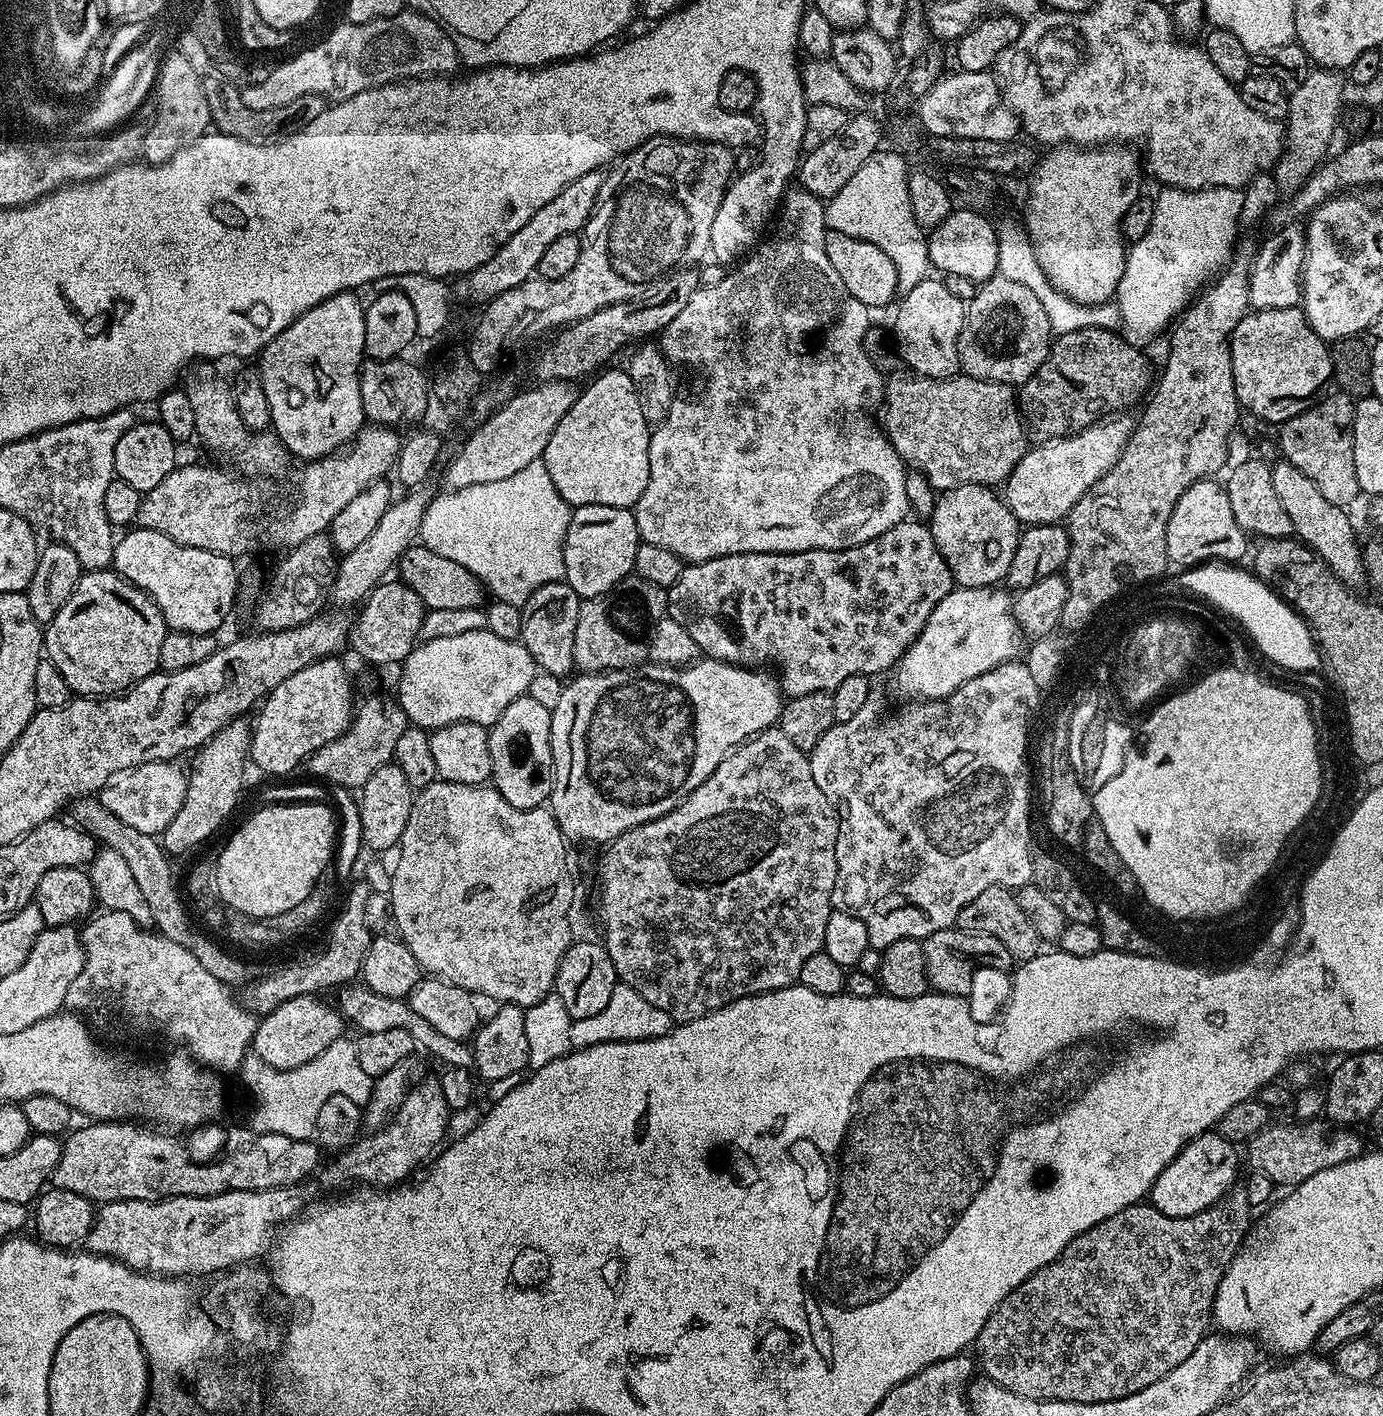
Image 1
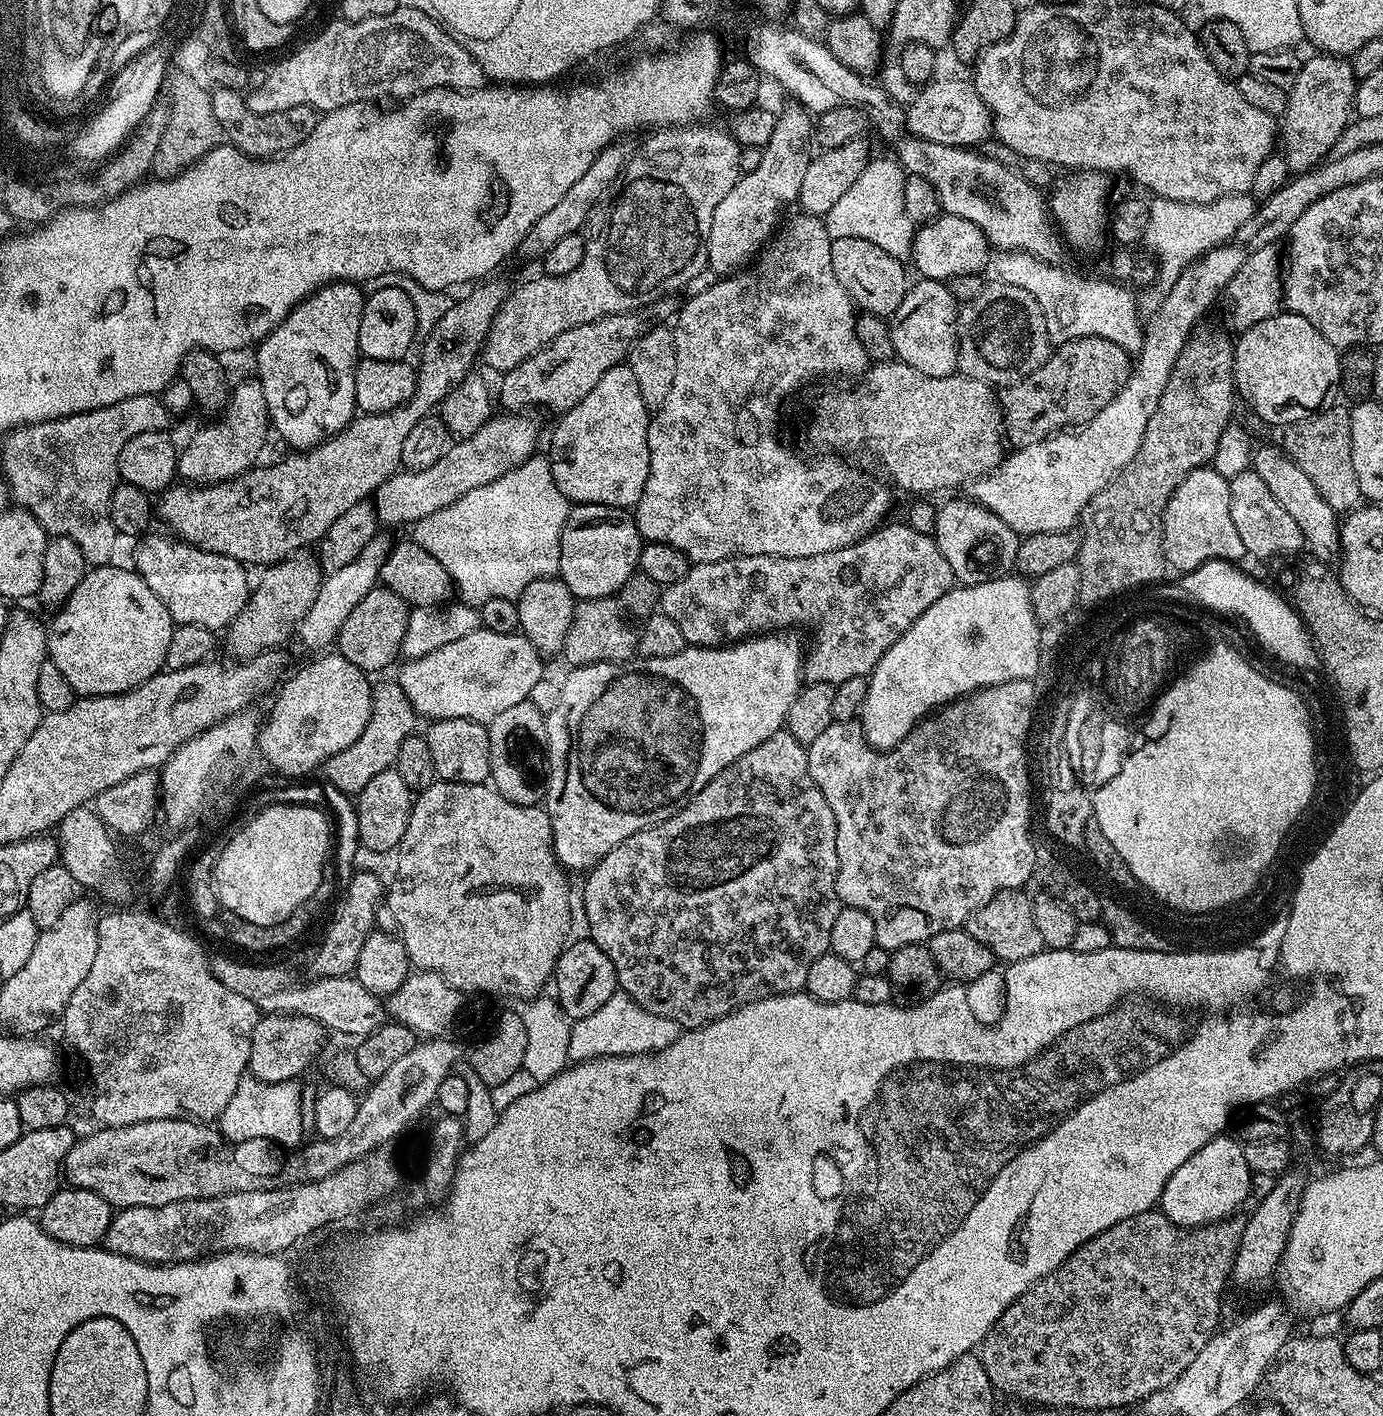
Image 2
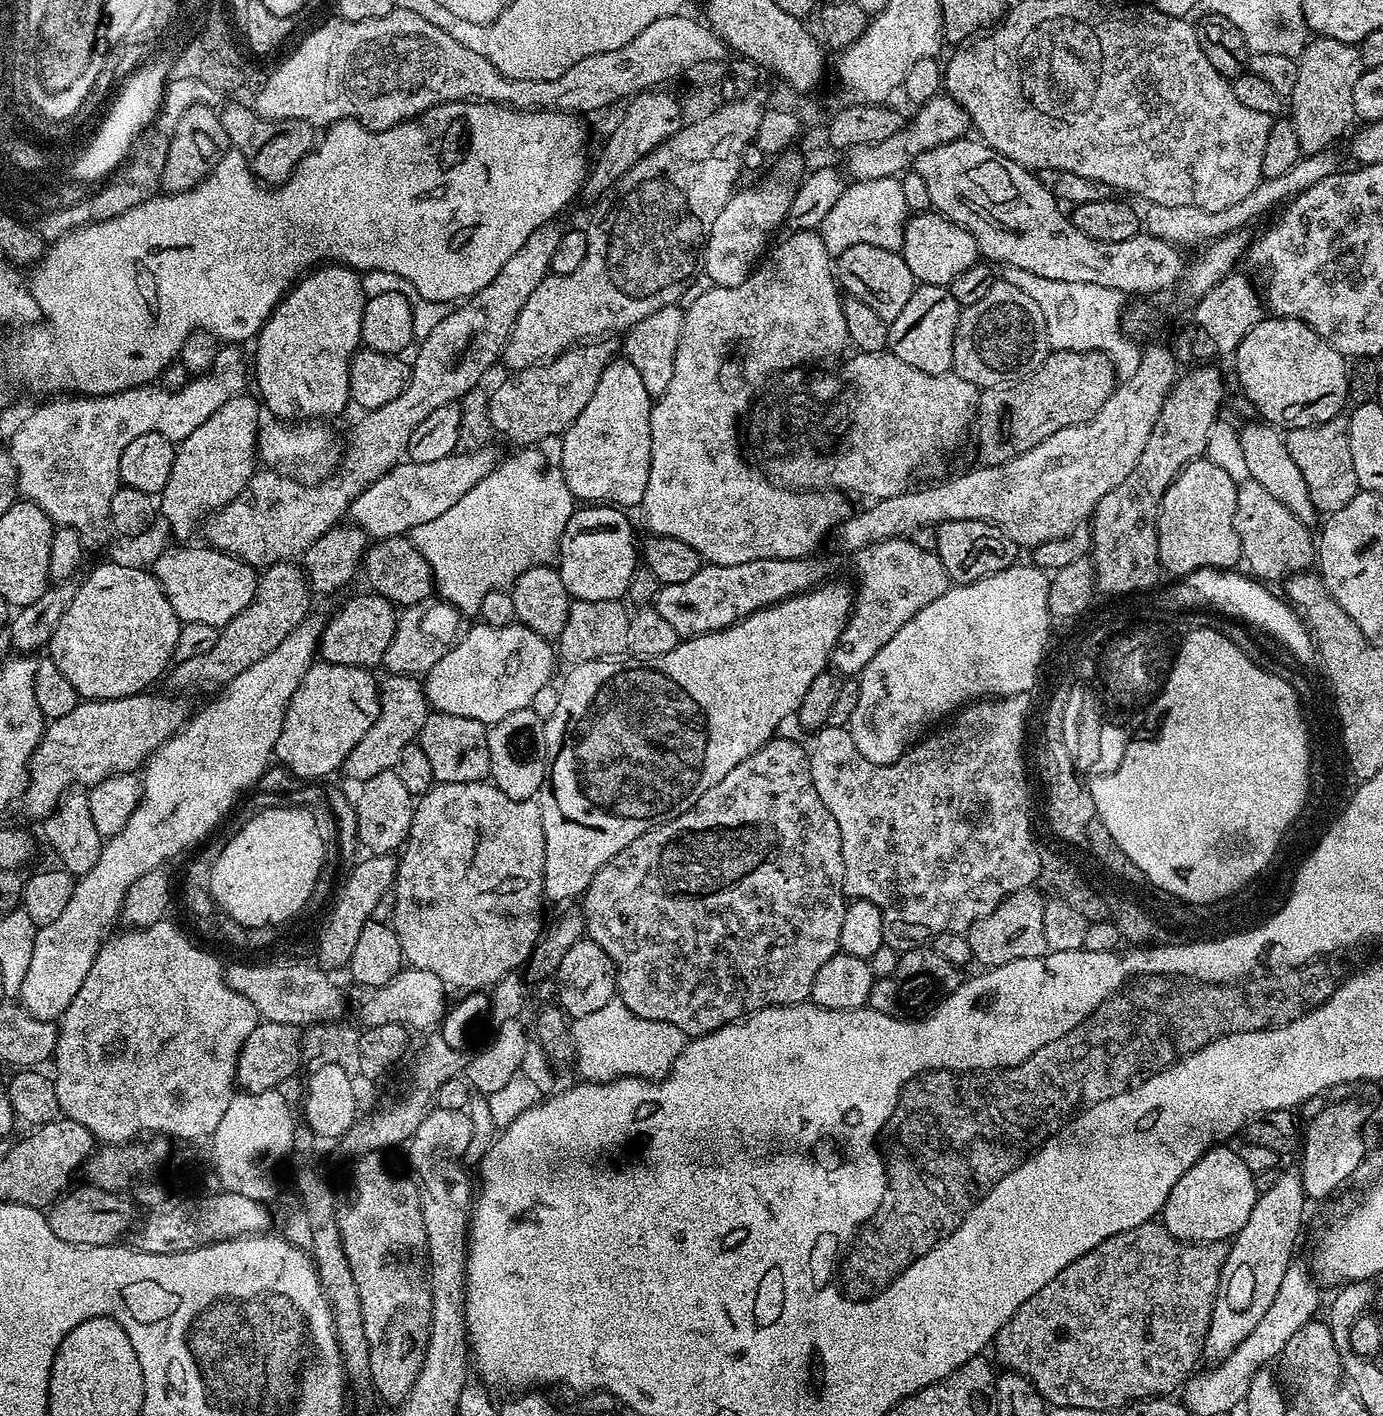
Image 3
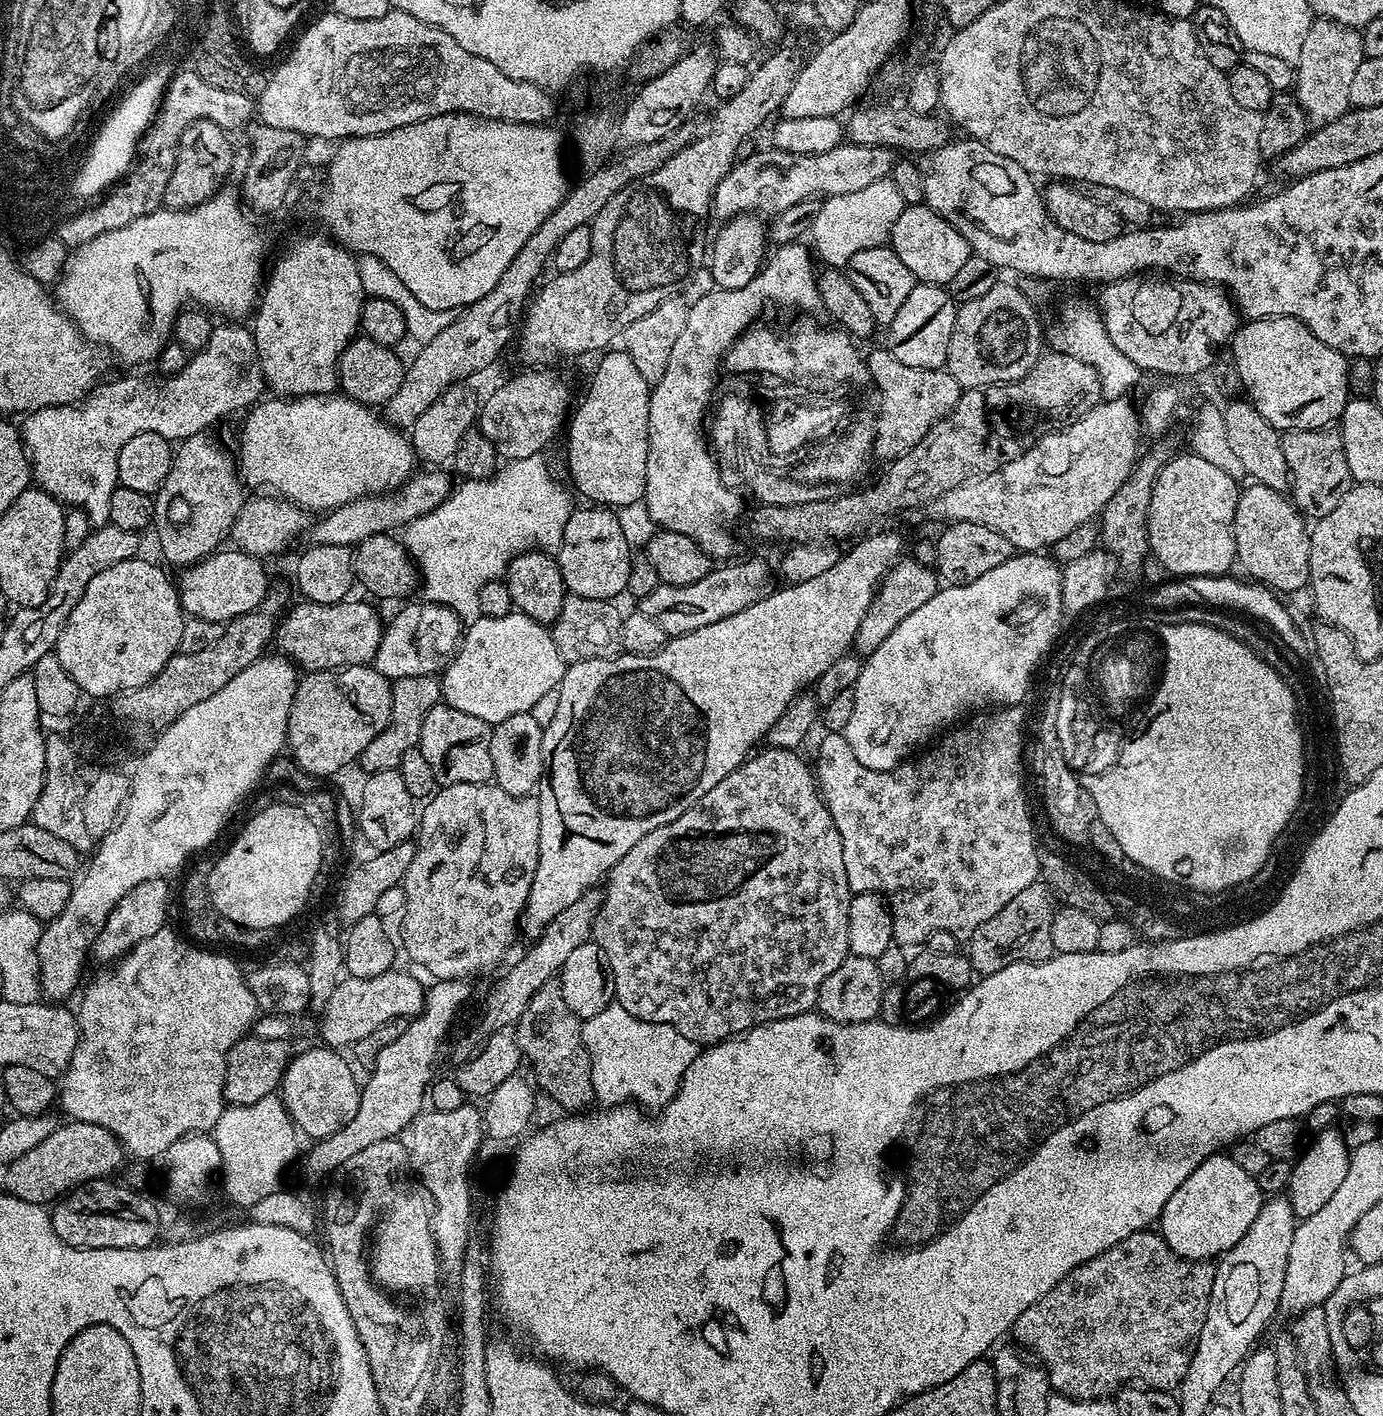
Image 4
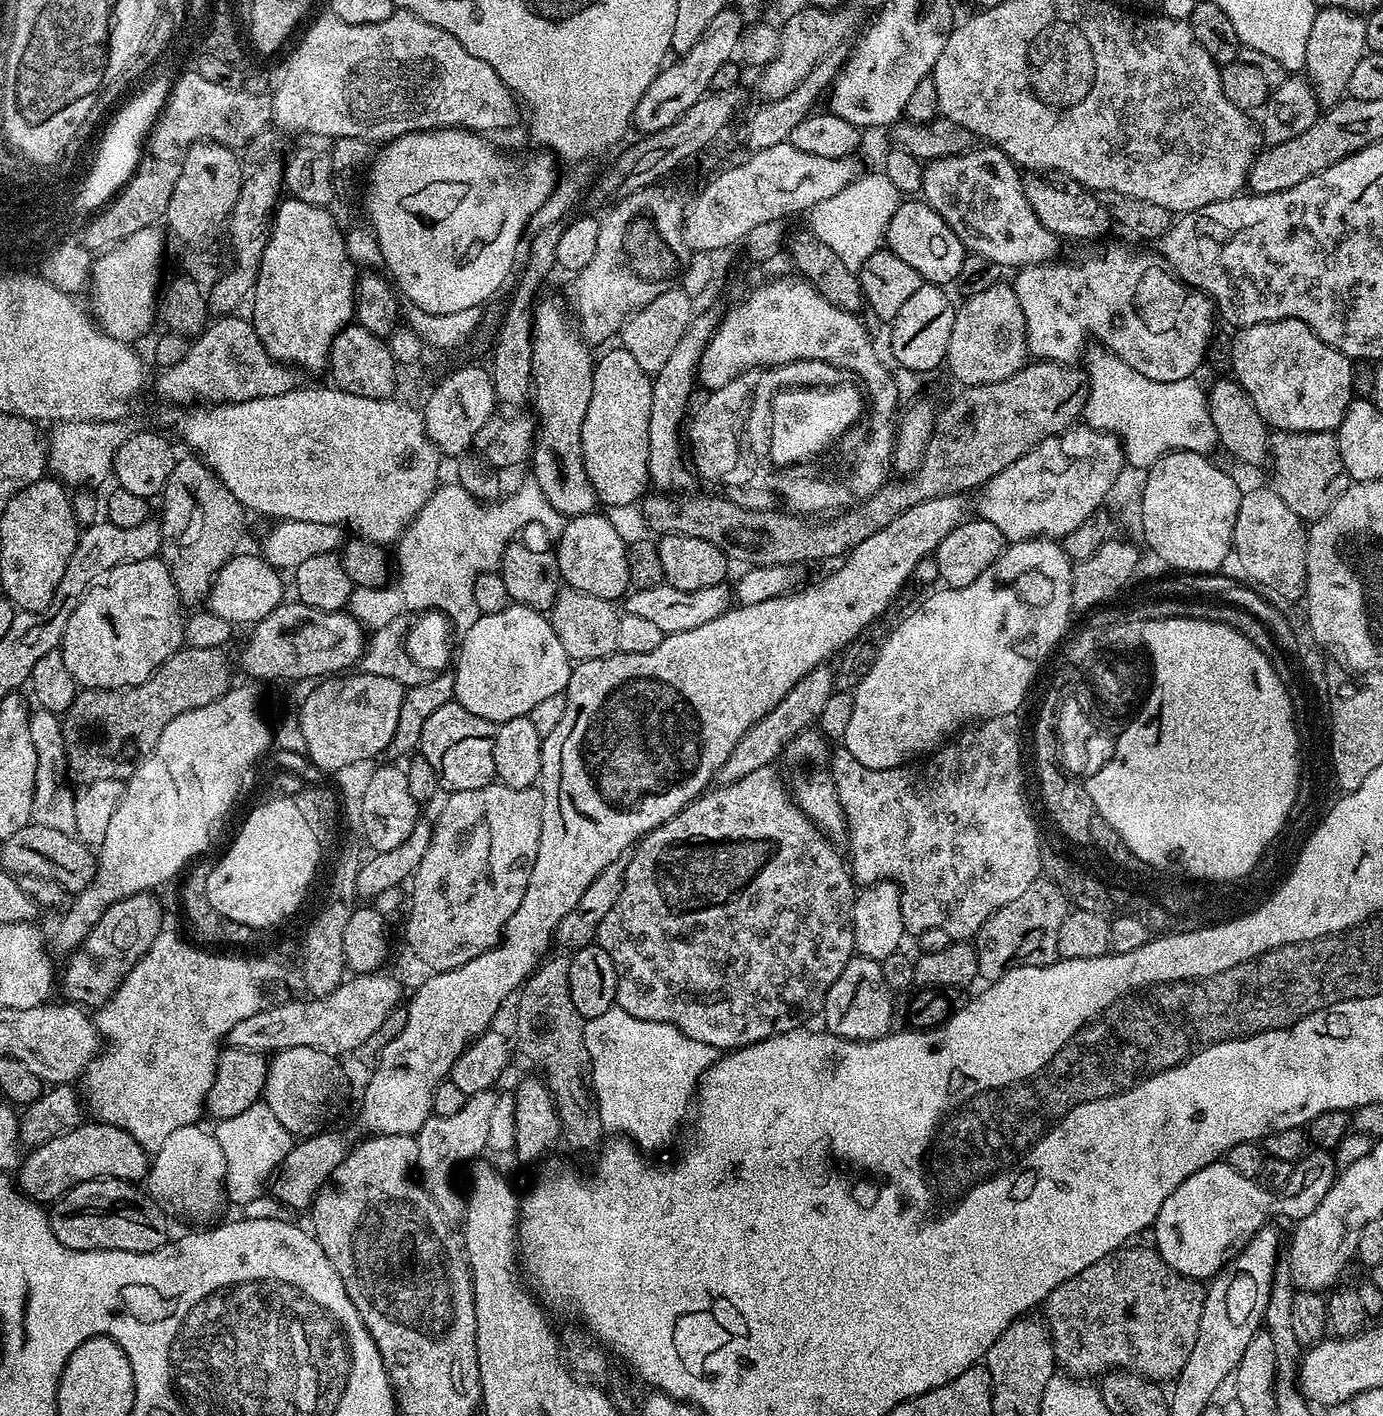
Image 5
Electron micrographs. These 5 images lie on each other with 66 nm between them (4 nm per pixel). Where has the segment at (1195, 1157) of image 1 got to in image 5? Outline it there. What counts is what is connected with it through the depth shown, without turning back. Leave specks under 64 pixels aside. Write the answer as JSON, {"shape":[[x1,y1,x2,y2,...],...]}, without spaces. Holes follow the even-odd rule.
{"shape":[[1217,1162,1206,1166,1202,1170,1198,1170,1198,1174,1190,1174,1190,1178,1186,1178,1186,1182,1182,1182,1182,1186,1178,1186,1178,1190,1174,1190,1174,1194,1170,1194,1170,1198,1166,1198,1166,1202,1162,1202,1162,1210,1158,1210,1158,1218,1154,1225,1154,1233,1156,1232,1154,1247,1156,1251,1160,1253,1160,1257,1162,1257,1165,1264,1167,1264,1173,1272,1178,1273,1180,1276,1189,1276,1191,1280,1204,1282,1215,1276,1216,1273,1236,1255,1237,1251,1243,1248,1246,1241,1249,1240,1258,1229,1265,1227,1265,1225,1269,1223,1268,1215,1271,1214,1272,1208,1274,1212,1273,1193,1269,1192,1263,1184,1256,1180,1246,1178,1242,1174,1238,1174,1238,1170,1234,1170,1227,1162]]}

